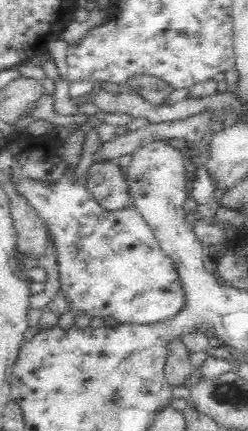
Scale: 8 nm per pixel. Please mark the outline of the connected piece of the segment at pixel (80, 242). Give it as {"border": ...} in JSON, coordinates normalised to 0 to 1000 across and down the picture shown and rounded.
{"border":[[[278,387],[230,427],[101,413],[73,434],[181,508],[198,545],[222,550],[242,606],[242,661],[302,717],[335,717],[367,740],[452,735],[488,752],[621,752],[714,735],[766,705],[702,603],[661,587],[617,531],[532,476],[464,492],[407,483],[339,434],[339,418]]]}

